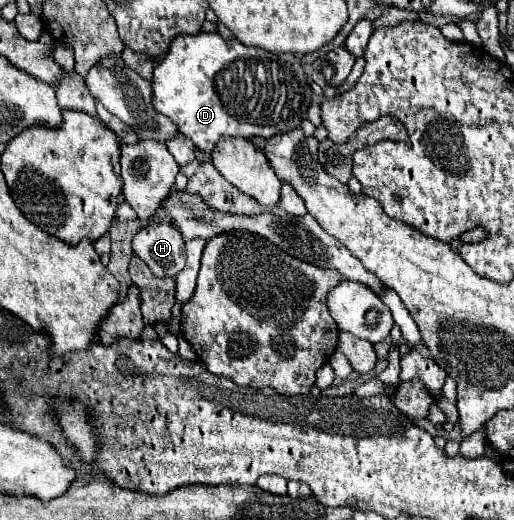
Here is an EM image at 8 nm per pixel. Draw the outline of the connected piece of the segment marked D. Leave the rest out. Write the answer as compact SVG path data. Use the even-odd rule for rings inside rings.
M205 31L199 35L181 35L171 41L167 55L155 63L151 89L151 101L157 113L169 117L179 127L179 131L189 137L201 151L211 151L221 135L273 137L277 133L297 129L311 103L311 87L305 79L297 55L275 55L259 47L247 47L237 39L227 41L219 33Z

